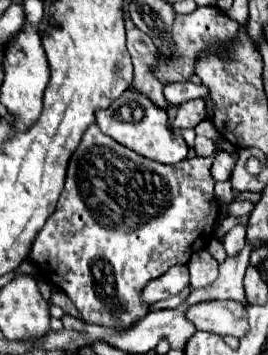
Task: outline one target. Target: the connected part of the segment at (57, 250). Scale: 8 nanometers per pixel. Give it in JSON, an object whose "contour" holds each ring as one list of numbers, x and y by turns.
{"contour":[[97,124,83,134,79,148,69,160,67,180,57,208,47,218,47,224,35,238,29,254,41,270,49,266,51,280,71,298,71,302,75,302,83,322,111,330,131,328,151,308,141,298,147,282,163,276,175,264,187,264,193,248,203,248,207,244,219,218,219,204,213,202,213,158,215,154,209,158,187,158,169,166,147,160,121,146,105,136]]}

